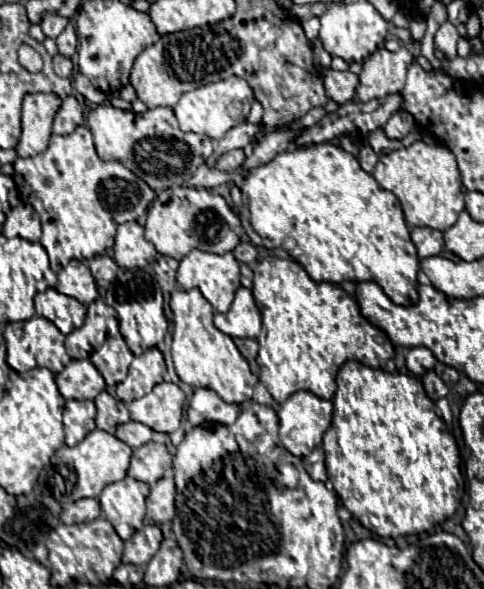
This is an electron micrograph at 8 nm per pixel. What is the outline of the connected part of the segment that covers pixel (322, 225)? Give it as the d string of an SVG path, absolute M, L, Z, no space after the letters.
M314 144L310 148L296 148L296 150L286 150L282 154L278 154L272 162L260 166L260 168L254 168L254 172L250 172L250 176L246 178L246 182L242 184L242 208L240 208L240 220L242 220L242 226L246 230L246 234L252 238L252 242L256 246L266 246L268 250L274 250L274 248L284 248L298 264L304 266L304 270L308 272L308 276L314 280L314 282L330 282L330 284L342 284L342 282L376 282L384 292L386 296L390 296L390 300L394 304L400 304L400 306L412 306L418 302L418 290L416 290L416 282L418 282L418 272L420 272L420 258L418 258L418 252L416 252L416 246L410 238L410 228L404 220L404 214L402 214L402 208L398 204L398 198L392 194L392 192L386 192L378 186L378 182L374 180L372 174L364 172L358 164L358 160L344 152L340 146L336 144Z

